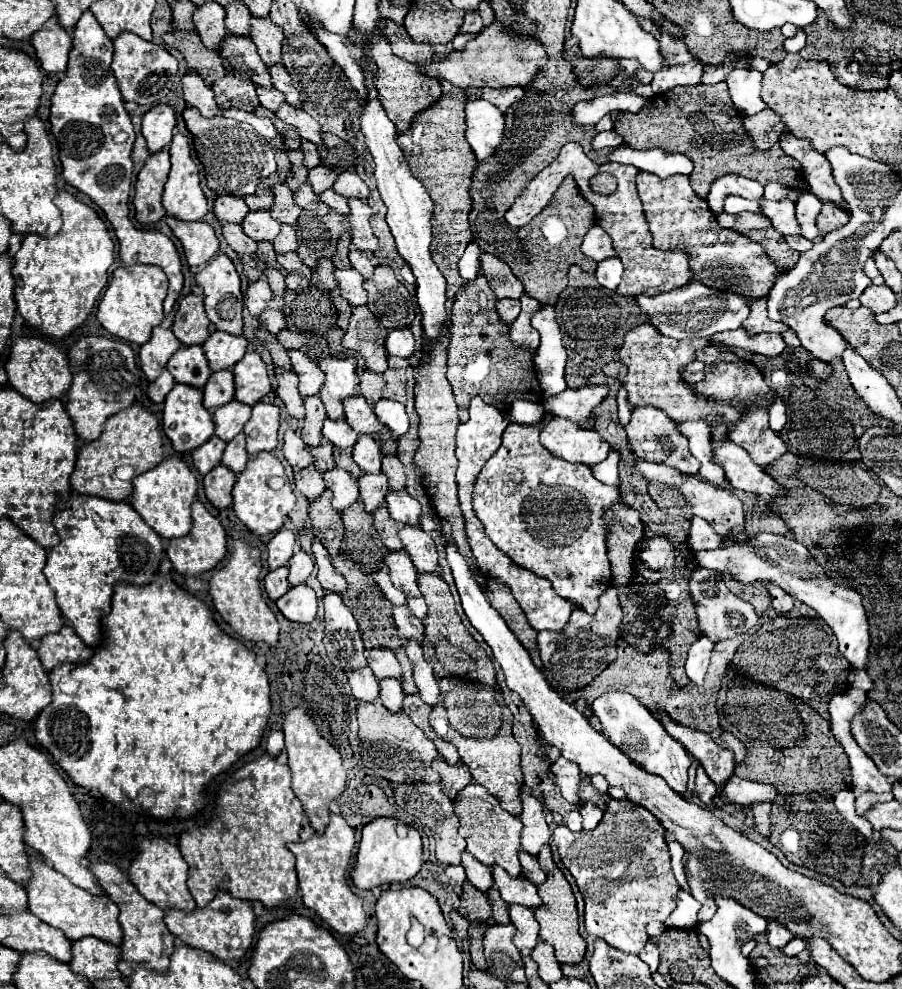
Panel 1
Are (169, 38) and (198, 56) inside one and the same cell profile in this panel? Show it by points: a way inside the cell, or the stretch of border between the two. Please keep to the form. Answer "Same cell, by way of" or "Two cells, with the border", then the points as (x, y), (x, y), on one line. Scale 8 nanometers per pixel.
Same cell, by way of (186, 46)

